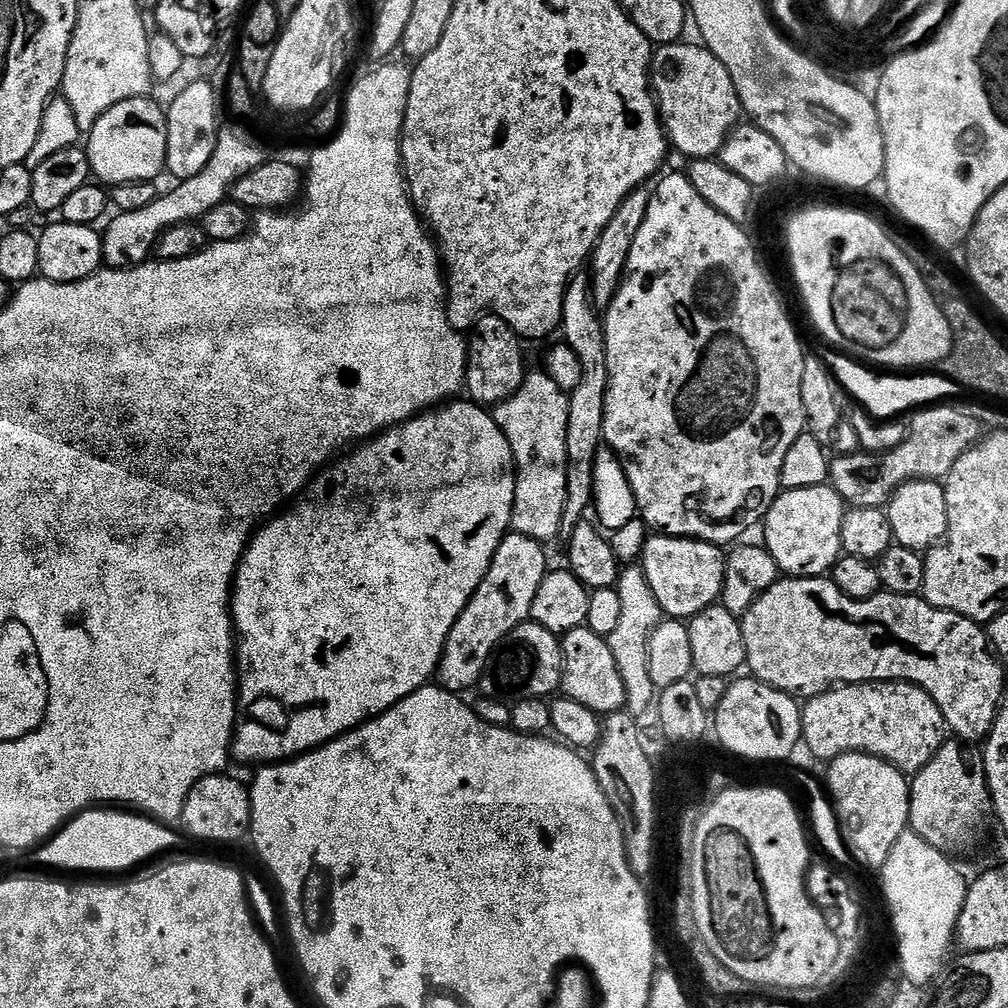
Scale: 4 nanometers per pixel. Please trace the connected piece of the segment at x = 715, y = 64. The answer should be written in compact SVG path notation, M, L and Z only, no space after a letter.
M684 43L665 44L655 49L650 84L671 147L687 158L706 160L719 153L733 129L741 123L740 95L726 66L722 66L709 48L699 43Z

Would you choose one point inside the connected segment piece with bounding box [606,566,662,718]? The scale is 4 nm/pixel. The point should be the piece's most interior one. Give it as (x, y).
(641, 615)

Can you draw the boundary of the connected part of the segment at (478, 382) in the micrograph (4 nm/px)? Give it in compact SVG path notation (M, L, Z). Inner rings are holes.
M491 314L481 316L470 332L467 399L481 406L495 406L509 400L520 389L526 375L524 347L525 341L502 318Z

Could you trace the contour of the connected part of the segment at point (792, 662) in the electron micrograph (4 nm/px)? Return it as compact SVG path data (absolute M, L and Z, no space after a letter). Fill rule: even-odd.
M780 578L756 599L754 606L750 606L748 612L744 613L742 617L742 634L746 642L747 670L752 671L749 673L755 679L776 688L779 692L786 692L793 698L801 698L800 696L811 698L822 695L833 686L843 686L845 684L866 684L886 680L916 684L922 690L926 690L926 694L930 694L930 698L934 698L934 702L942 710L947 731L951 735L953 732L956 735L953 737L964 742L969 742L968 740L987 741L988 734L992 730L992 724L996 721L996 714L1000 710L1000 701L1005 699L1006 696L1006 692L1004 692L1005 669L1000 661L996 659L988 643L985 629L977 621L966 618L962 614L948 612L945 608L934 607L933 604L929 604L927 600L919 595L896 596L892 592L882 590L878 595L871 596L869 600L851 600L846 594L842 594L842 590L838 590L838 586L830 578Z

